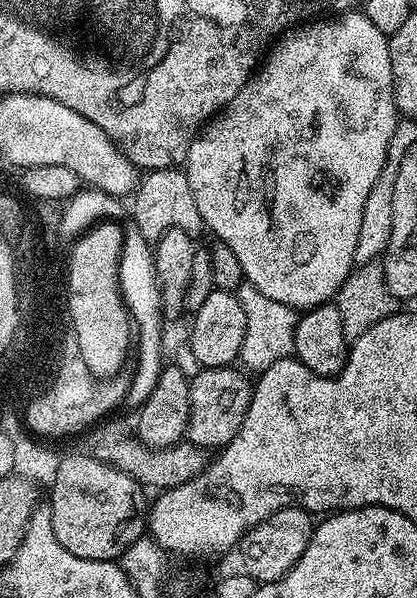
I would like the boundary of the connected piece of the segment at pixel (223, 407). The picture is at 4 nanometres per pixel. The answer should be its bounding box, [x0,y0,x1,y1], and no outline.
[188,367,253,450]

